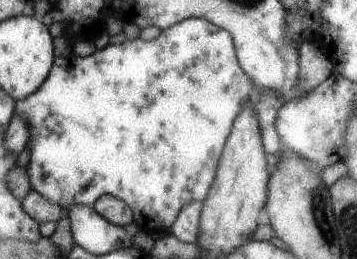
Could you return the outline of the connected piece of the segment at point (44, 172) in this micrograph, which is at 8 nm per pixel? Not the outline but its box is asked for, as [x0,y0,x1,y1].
[17,18,256,236]

